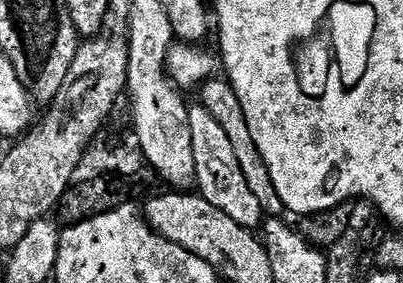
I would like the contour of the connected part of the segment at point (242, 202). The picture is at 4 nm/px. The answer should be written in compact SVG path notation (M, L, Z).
M193 106L189 109L189 121L191 122L191 138L195 146L195 166L197 167L197 184L199 196L216 204L227 218L232 218L239 222L239 226L250 230L257 230L262 227L263 213L259 206L259 198L251 191L251 186L247 186L247 177L243 174L243 169L239 167L239 162L235 159L235 150L231 142L227 139L227 133L206 108Z

